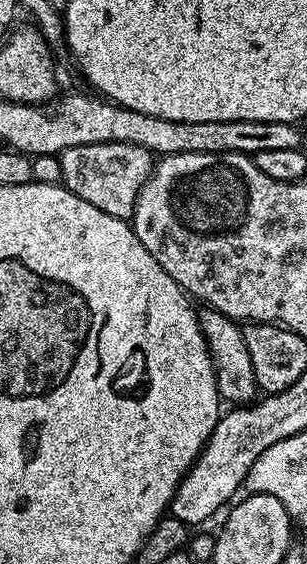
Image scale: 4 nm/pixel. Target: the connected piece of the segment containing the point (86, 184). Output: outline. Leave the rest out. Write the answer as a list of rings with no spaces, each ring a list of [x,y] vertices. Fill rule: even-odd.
[[[99,142],[87,146],[71,146],[60,153],[61,184],[70,197],[91,202],[103,214],[129,222],[133,219],[133,207],[139,198],[139,190],[149,180],[155,163],[154,153],[143,146],[127,142]]]

